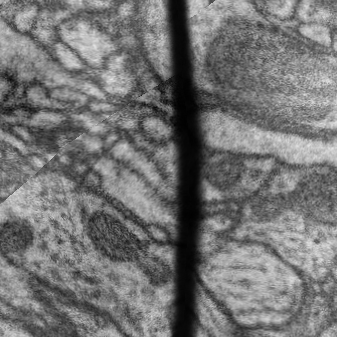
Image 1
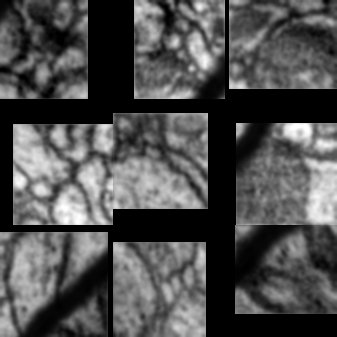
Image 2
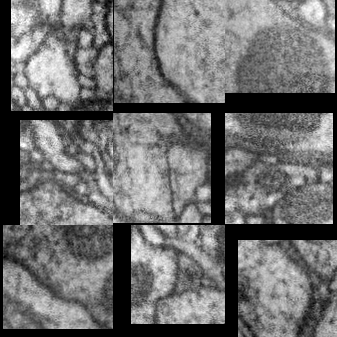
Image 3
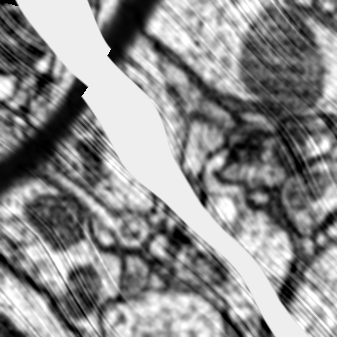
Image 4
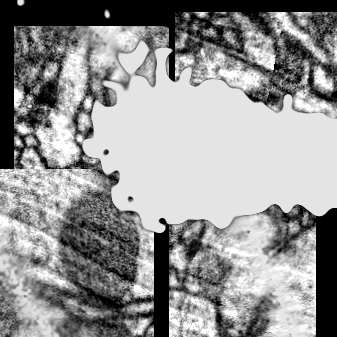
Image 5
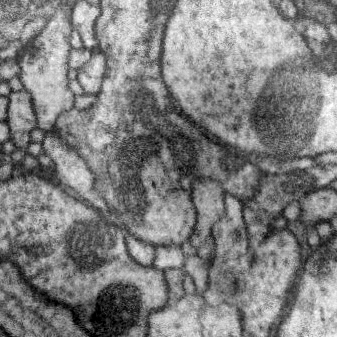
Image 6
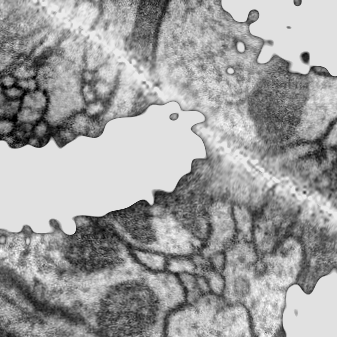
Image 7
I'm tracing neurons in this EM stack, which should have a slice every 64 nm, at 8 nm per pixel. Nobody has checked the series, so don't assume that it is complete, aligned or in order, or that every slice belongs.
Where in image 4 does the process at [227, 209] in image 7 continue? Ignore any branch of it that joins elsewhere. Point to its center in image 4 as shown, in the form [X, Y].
[201, 140]

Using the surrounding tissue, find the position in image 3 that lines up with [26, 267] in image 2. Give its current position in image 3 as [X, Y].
[119, 2]

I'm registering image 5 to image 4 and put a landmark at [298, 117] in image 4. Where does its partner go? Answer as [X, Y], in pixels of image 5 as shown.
[113, 303]

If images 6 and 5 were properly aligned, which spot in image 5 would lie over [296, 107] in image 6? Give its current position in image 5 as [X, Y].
[110, 248]

